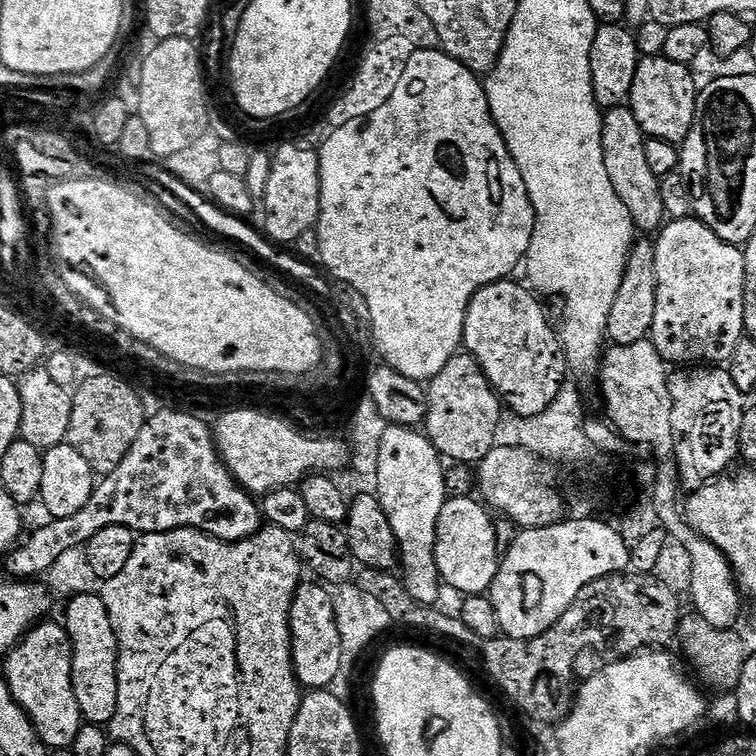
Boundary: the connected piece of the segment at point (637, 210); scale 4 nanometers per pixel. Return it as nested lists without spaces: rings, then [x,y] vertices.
[[[623,107],[607,109],[603,113],[602,142],[606,170],[609,171],[613,186],[629,207],[632,220],[635,221],[639,231],[644,234],[652,234],[666,220],[664,196],[660,193],[660,180],[656,177],[651,162],[648,161],[648,152],[644,149],[646,137],[640,128],[638,118],[632,113],[631,107]]]

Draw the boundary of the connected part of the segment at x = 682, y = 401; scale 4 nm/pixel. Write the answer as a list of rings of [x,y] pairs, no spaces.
[[[688,366],[677,369],[669,375],[668,386],[672,398],[671,424],[674,434],[674,453],[681,471],[683,481],[689,484],[689,489],[695,490],[703,487],[712,479],[729,471],[728,466],[741,453],[741,444],[734,444],[734,448],[728,448],[728,444],[722,438],[722,430],[726,428],[726,420],[734,418],[738,420],[738,431],[743,428],[743,418],[746,409],[745,395],[738,389],[733,380],[731,371],[718,366]]]

